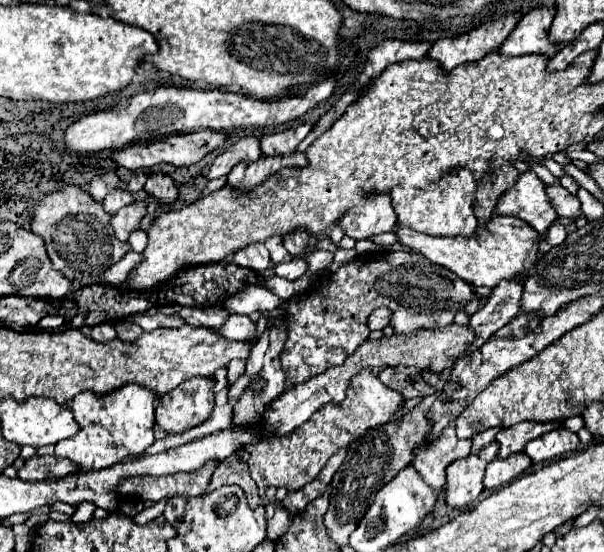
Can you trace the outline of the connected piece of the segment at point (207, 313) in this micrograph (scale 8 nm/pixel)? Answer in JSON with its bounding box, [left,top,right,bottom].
[179,307,229,329]

